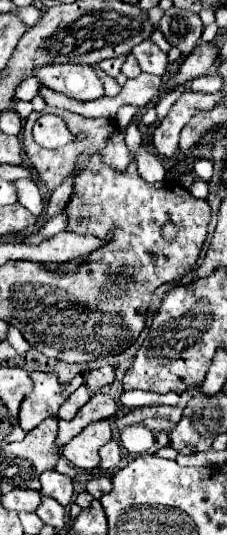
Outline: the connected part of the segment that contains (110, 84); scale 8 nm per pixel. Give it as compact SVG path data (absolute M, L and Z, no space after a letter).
M96 63L96 65L92 65L92 67L94 67L94 71L98 73L98 77L102 79L104 89L106 89L106 95L108 95L108 97L116 97L116 95L120 93L120 89L122 89L122 87L118 85L118 81L116 81L114 77L110 77L108 73L104 73L104 71L100 69L100 65L98 65L98 63Z

